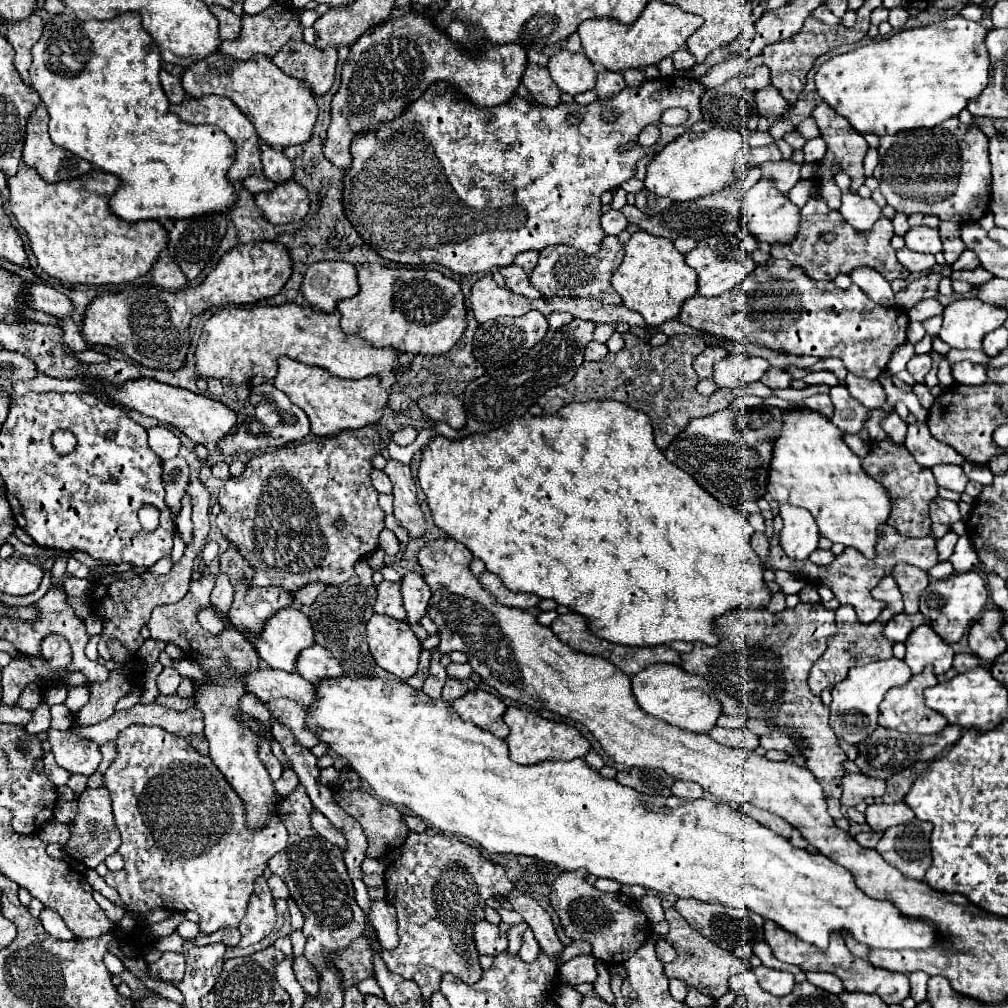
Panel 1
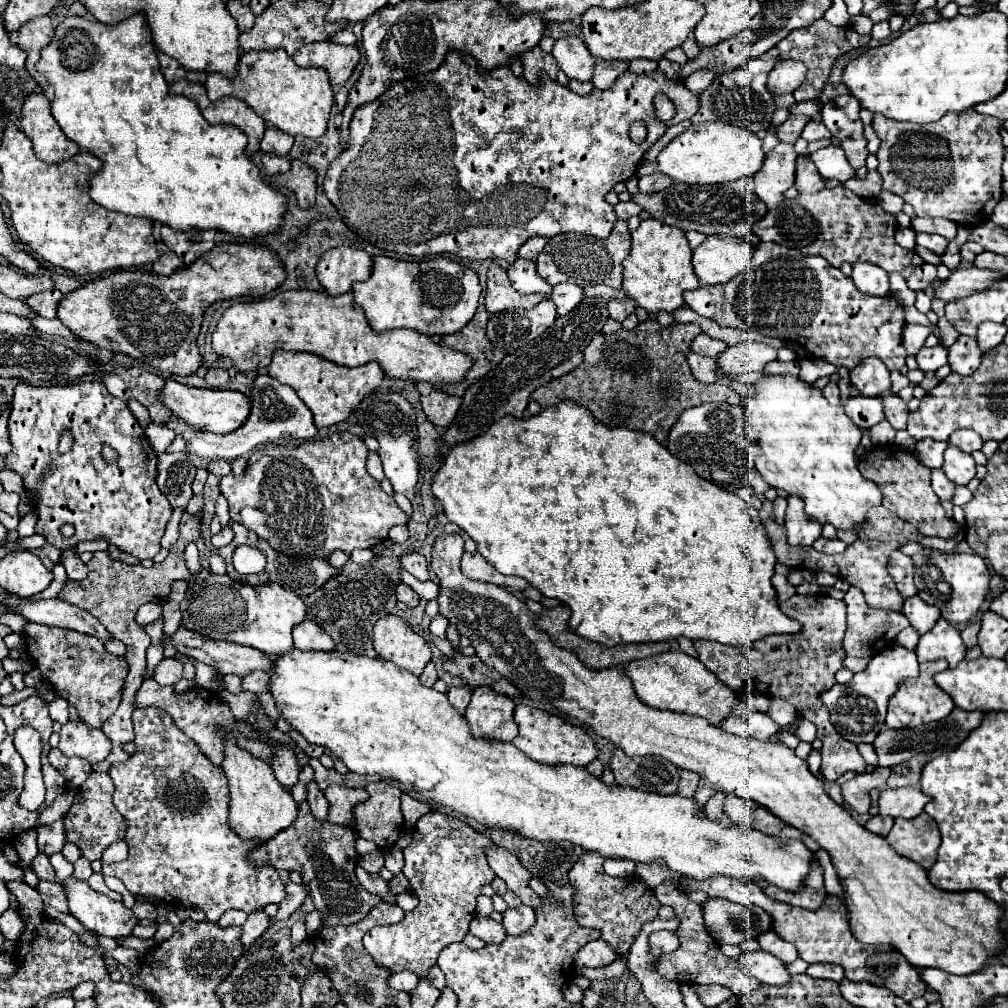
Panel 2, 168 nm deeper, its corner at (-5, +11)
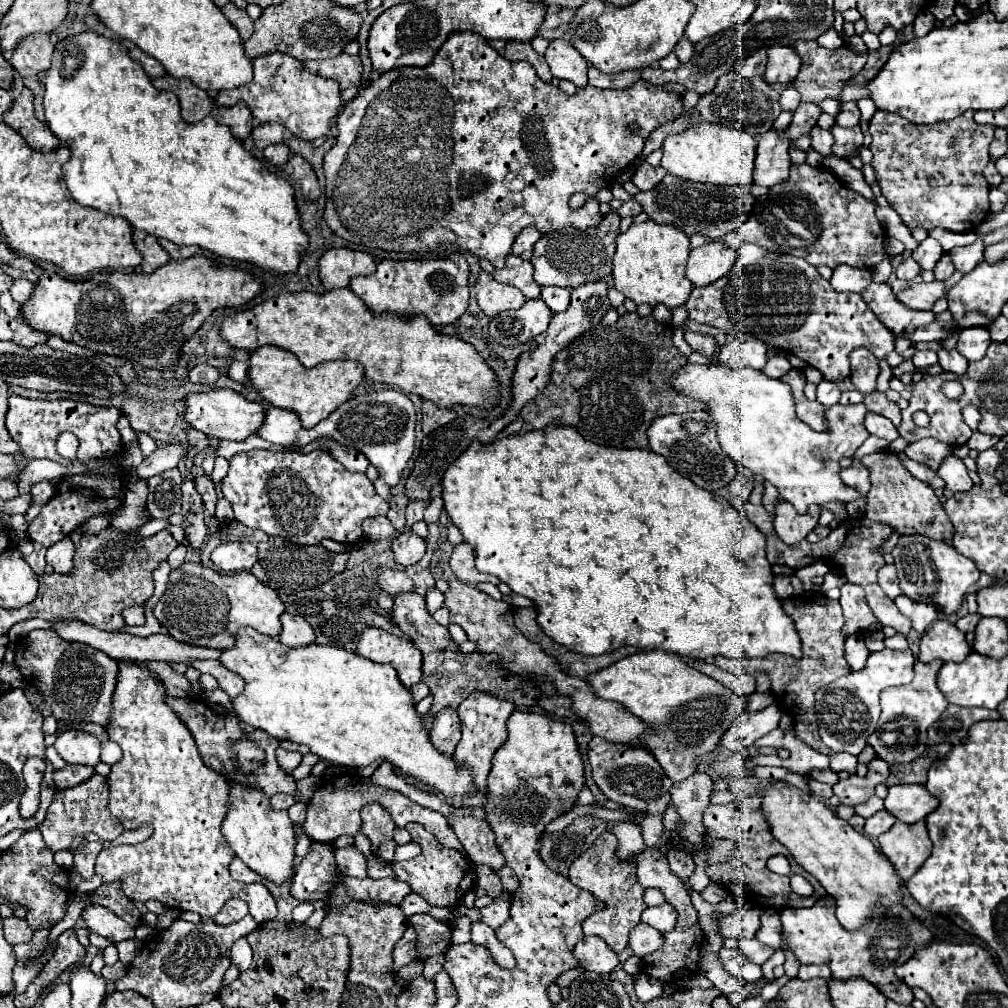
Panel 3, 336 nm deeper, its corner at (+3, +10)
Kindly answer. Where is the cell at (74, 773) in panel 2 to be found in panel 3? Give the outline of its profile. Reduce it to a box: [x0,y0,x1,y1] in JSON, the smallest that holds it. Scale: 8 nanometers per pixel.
[53,765,95,789]

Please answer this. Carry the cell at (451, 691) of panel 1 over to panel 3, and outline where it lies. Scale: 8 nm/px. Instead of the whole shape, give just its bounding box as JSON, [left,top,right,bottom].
[429,707,461,757]

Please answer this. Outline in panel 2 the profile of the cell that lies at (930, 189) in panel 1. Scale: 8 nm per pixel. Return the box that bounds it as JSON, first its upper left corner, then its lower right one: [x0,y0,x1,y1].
[873,108,1003,226]

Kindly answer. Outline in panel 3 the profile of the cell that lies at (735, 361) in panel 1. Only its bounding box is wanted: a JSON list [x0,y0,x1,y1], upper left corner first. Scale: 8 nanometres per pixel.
[719,339,767,369]

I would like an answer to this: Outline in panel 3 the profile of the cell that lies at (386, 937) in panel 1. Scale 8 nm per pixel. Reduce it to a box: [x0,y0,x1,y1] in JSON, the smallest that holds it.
[335,845,367,879]

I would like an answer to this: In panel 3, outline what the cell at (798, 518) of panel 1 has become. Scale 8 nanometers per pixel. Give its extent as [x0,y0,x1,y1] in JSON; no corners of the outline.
[773,503,821,545]

